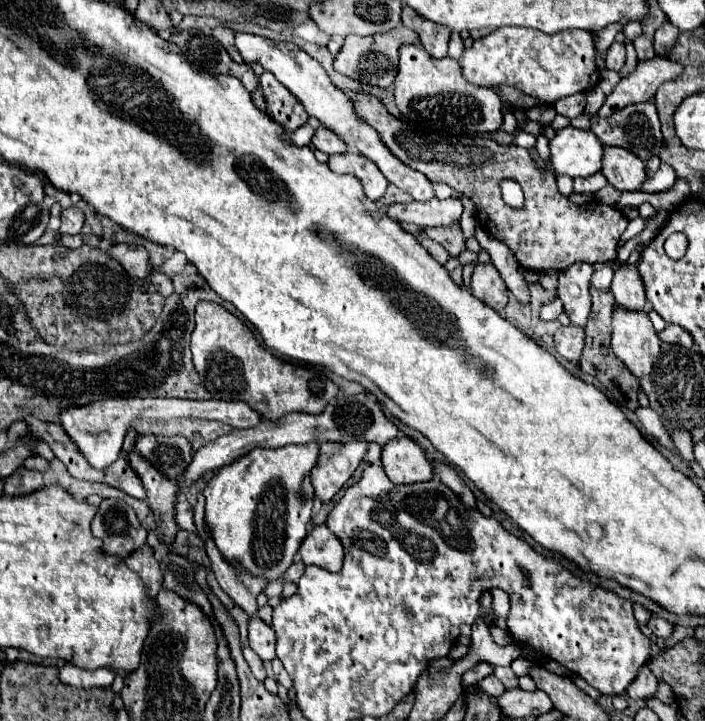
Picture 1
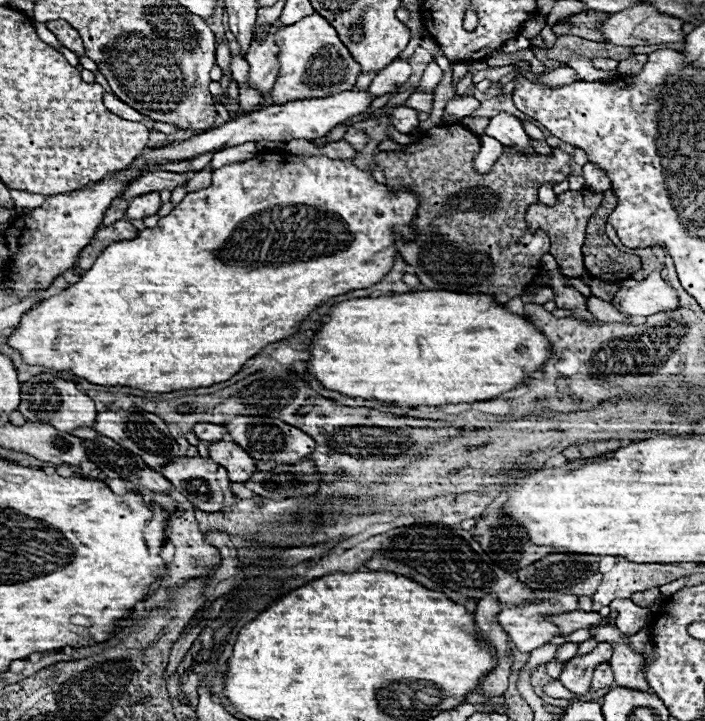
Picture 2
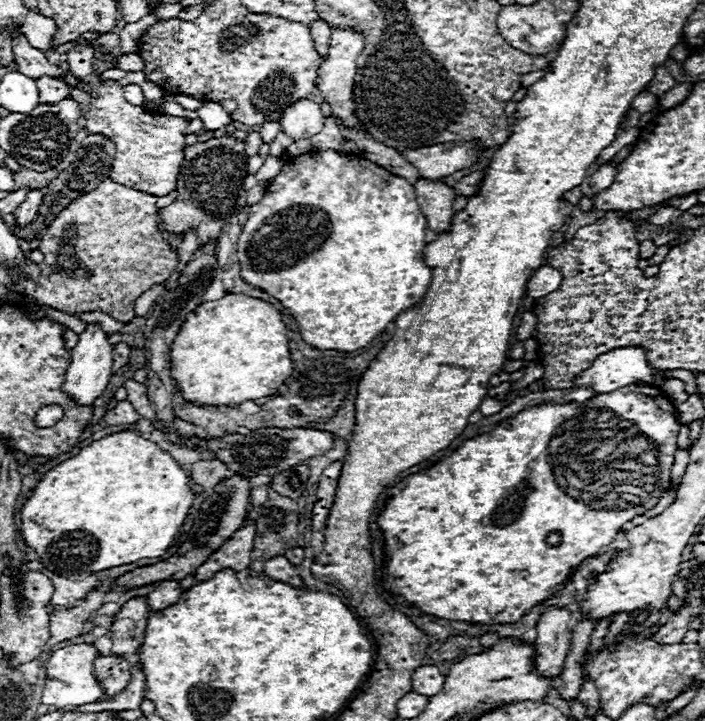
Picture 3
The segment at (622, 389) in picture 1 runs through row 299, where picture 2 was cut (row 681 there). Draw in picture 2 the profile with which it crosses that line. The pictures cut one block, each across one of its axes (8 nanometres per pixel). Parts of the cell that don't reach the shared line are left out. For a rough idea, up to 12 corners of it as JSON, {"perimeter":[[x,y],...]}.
{"perimeter":[[608,662],[594,668],[592,690],[614,684],[612,668]]}

